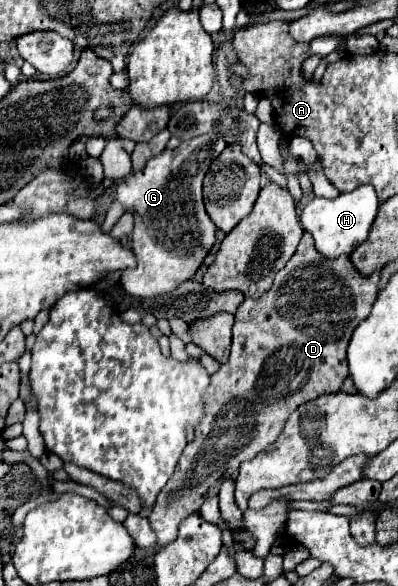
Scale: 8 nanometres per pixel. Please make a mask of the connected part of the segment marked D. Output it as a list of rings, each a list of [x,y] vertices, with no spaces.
[[[304,232],[294,256],[282,270],[276,272],[272,288],[260,298],[256,300],[246,298],[240,304],[234,322],[232,352],[228,362],[222,364],[220,370],[212,374],[208,396],[204,396],[204,418],[196,428],[196,438],[192,444],[184,448],[184,454],[180,456],[174,474],[170,476],[168,484],[160,490],[152,514],[148,516],[150,526],[156,534],[156,550],[176,540],[180,522],[190,514],[196,514],[208,498],[218,496],[222,482],[230,478],[232,472],[236,472],[244,460],[252,460],[256,454],[260,454],[268,444],[272,444],[278,438],[280,428],[284,428],[284,422],[300,404],[318,398],[320,394],[338,392],[340,384],[348,376],[346,372],[348,338],[352,336],[356,322],[368,316],[368,308],[372,306],[378,292],[380,272],[382,270],[374,270],[370,276],[364,276],[354,268],[348,256],[340,256],[336,260],[320,256],[314,248],[312,236]]]

